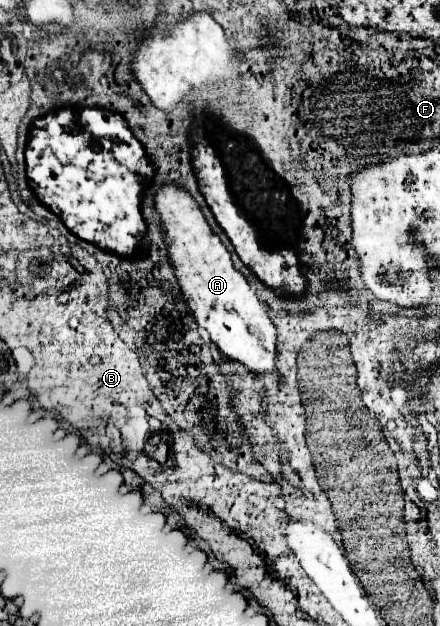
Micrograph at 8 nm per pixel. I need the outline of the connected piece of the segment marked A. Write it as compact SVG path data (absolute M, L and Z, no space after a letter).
M169 184L157 192L155 208L161 214L163 230L171 244L171 264L179 278L183 296L197 318L197 324L207 330L211 342L229 360L243 364L255 376L275 374L277 382L281 382L283 376L275 366L277 328L245 276L233 268L229 252L205 222L203 212L191 194Z

